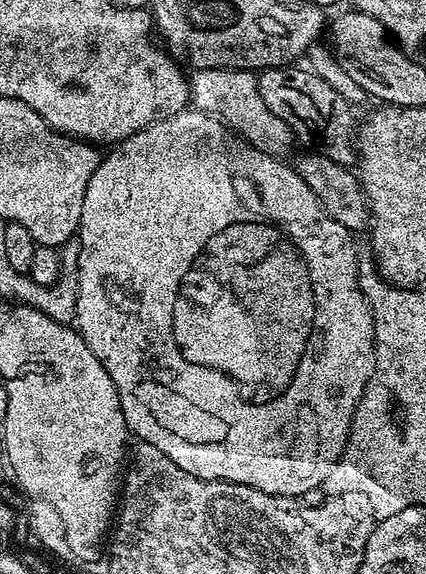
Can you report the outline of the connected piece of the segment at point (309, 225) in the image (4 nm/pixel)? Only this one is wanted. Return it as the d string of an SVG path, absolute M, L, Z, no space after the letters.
M195 110L175 112L173 116L162 118L150 126L138 130L134 135L127 136L125 140L119 141L118 146L113 147L109 152L112 153L109 156L107 153L101 159L98 170L94 170L94 174L88 183L86 198L82 198L82 218L80 219L80 231L78 233L80 257L76 260L76 273L74 273L76 282L74 327L86 342L86 346L90 346L90 350L94 350L94 358L98 358L98 362L102 362L106 374L110 374L110 378L118 390L122 414L128 423L129 433L137 441L158 446L158 450L162 450L162 454L166 454L166 458L170 458L170 462L174 462L174 466L182 466L182 470L186 470L186 474L194 474L194 478L234 482L242 486L250 486L254 490L262 490L271 496L291 496L293 498L306 494L306 490L321 487L326 474L330 474L334 462L338 462L338 458L346 446L350 426L352 425L352 415L374 374L374 366L376 365L374 326L369 325L368 312L365 312L364 305L361 304L364 298L358 275L361 267L358 251L356 252L356 244L352 241L353 233L346 226L342 226L341 222L336 222L334 218L326 214L326 210L316 200L314 191L310 190L291 163L270 154L262 154L262 150L254 150L241 136L227 128L221 120L217 120L215 116L208 116L205 112Z

